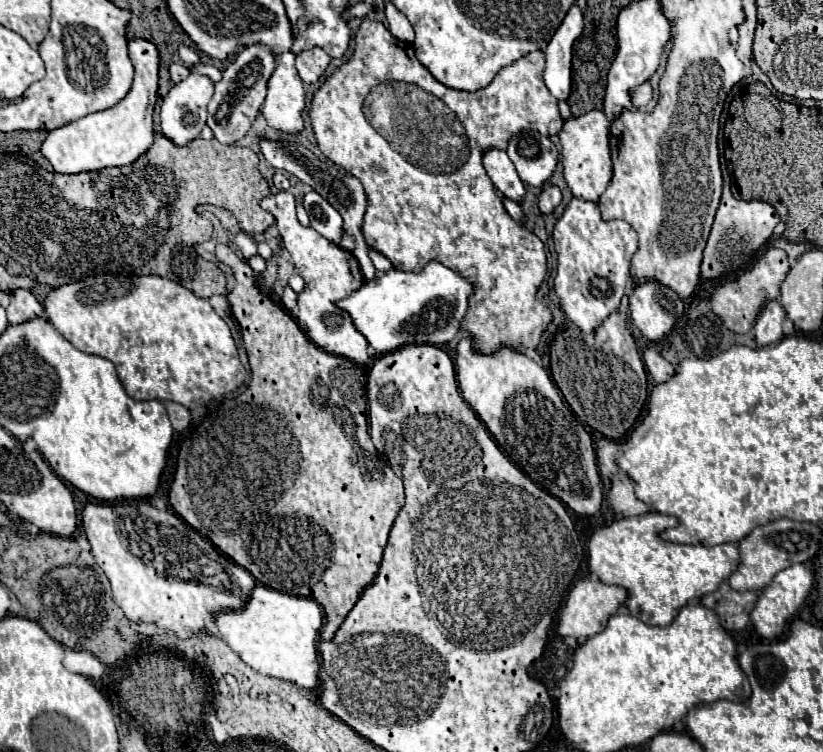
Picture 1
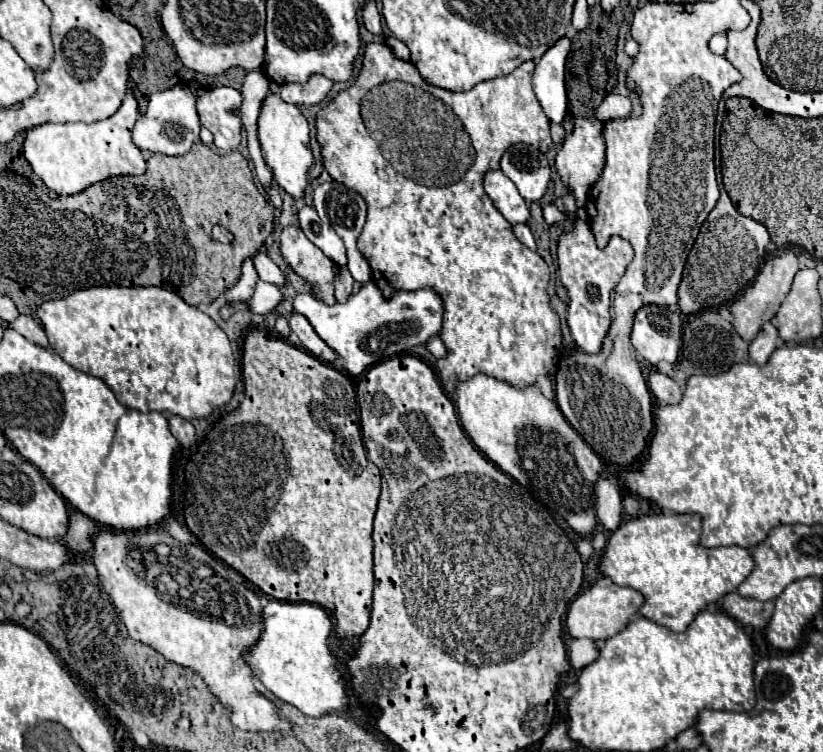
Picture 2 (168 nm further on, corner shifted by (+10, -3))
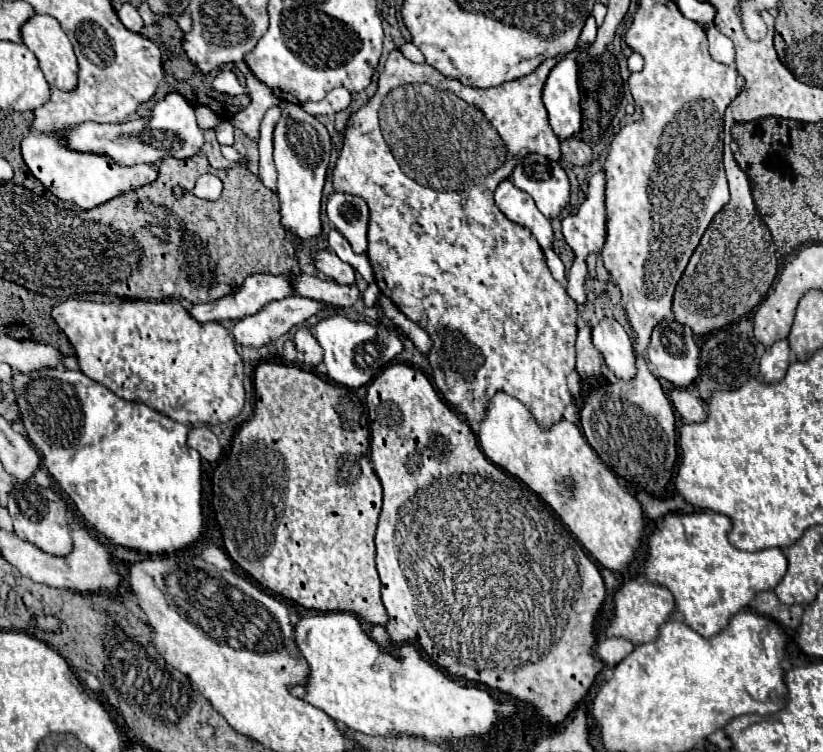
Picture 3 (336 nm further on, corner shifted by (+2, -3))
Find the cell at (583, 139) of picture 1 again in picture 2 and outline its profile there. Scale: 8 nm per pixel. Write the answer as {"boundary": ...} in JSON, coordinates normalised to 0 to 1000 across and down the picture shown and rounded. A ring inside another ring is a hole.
{"boundary":[[[700,156],[697,174],[685,182],[680,198],[676,203],[676,227],[690,254],[697,259],[700,273],[710,275],[714,265],[714,254],[729,238],[734,225],[734,180],[731,180],[731,161],[717,161],[712,156]]]}

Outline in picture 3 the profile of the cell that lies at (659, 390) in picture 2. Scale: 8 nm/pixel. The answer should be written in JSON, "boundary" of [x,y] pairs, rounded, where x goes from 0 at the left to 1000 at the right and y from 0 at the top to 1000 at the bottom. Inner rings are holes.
{"boundary":[[[817,517],[814,531],[831,563],[853,563],[858,557],[858,544],[853,531],[843,528],[836,517]]]}

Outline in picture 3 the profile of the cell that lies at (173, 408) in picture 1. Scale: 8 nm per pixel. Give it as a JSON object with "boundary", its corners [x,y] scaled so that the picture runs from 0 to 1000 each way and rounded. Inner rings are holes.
{"boundary":[[[236,568],[228,578],[228,592],[238,597],[250,613],[270,610],[270,594],[265,581],[253,568]]]}

